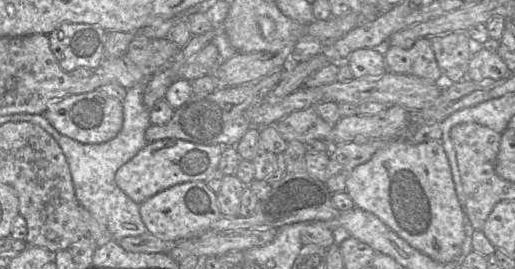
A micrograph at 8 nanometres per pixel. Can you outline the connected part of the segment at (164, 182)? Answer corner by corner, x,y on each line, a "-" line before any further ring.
175,138
148,142
131,160
117,170
115,182
126,195
140,204
174,185
193,181
204,182
218,170
225,147
220,144
197,144

